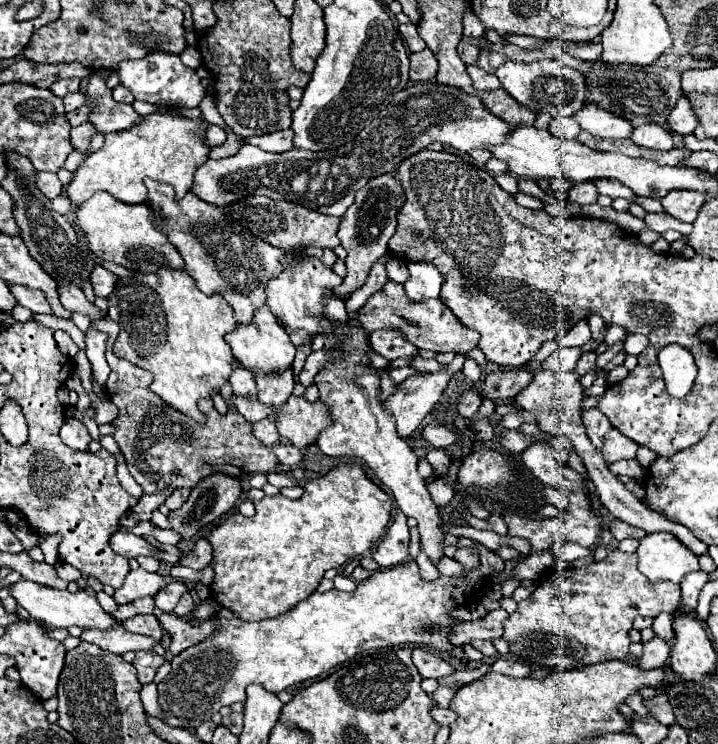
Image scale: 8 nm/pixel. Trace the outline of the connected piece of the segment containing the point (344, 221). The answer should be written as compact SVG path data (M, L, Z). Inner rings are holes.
M387 172L385 176L377 176L375 180L369 180L369 184L365 184L365 188L361 188L355 194L355 202L349 206L349 210L341 218L341 226L337 232L341 246L349 254L345 260L345 266L349 268L349 272L343 278L343 284L335 288L337 294L347 296L363 286L363 282L369 276L371 264L387 252L387 242L395 234L397 214L403 208L403 204L405 204L403 186L397 182L395 172Z

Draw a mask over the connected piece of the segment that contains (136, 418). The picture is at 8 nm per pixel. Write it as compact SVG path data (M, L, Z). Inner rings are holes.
M106 318L92 322L92 326L109 336L107 362L111 366L111 376L105 388L109 400L119 408L119 416L113 422L117 428L113 438L125 454L131 476L145 494L159 494L165 488L193 488L199 480L213 472L227 472L229 476L243 478L257 472L269 474L277 470L277 456L253 436L253 426L243 420L239 412L229 410L227 414L219 414L213 400L201 400L201 412L205 416L203 424L175 412L175 408L163 404L163 400L151 392L149 386L153 380L147 370L113 356L111 346L119 333L118 324Z

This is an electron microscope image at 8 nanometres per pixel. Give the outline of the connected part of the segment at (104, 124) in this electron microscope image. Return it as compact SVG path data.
M97 74L89 76L85 104L91 104L91 116L87 116L87 122L91 122L101 134L127 130L141 120L133 106L119 104L109 96L105 80Z

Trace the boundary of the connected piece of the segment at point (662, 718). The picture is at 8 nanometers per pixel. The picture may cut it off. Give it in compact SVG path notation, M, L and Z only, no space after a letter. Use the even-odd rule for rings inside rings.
M659 692L657 696L653 696L653 698L649 698L649 700L643 700L643 704L645 704L645 708L649 710L649 714L655 718L655 720L659 720L661 724L673 724L675 722L675 714L673 714L673 710L671 710L671 704L669 704L669 700L667 700L667 696L663 694L663 692Z

